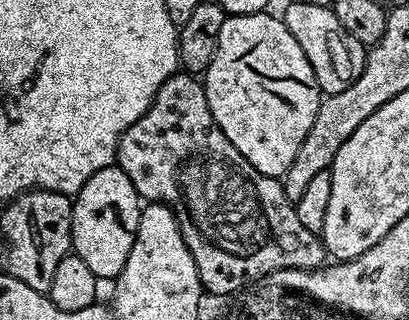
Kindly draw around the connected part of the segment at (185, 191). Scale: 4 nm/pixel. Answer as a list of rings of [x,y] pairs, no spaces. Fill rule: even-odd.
[[[177,71],[173,73],[171,77],[166,79],[166,83],[162,83],[162,87],[158,87],[148,110],[121,135],[120,142],[116,144],[115,164],[119,165],[122,171],[126,171],[126,175],[134,183],[138,195],[145,202],[169,205],[172,208],[173,215],[178,219],[178,227],[182,231],[182,239],[186,239],[186,247],[198,267],[200,284],[207,292],[209,289],[210,292],[217,293],[220,297],[226,296],[227,293],[237,292],[236,294],[239,294],[245,287],[251,286],[261,277],[270,275],[274,271],[282,271],[283,269],[316,271],[323,266],[320,264],[326,261],[323,240],[317,234],[306,231],[306,227],[302,227],[302,222],[298,220],[296,214],[296,206],[286,195],[283,184],[277,178],[267,177],[259,173],[238,151],[238,147],[234,147],[234,143],[230,143],[230,139],[226,139],[226,135],[218,127],[218,123],[206,103],[203,84],[187,72]]]

